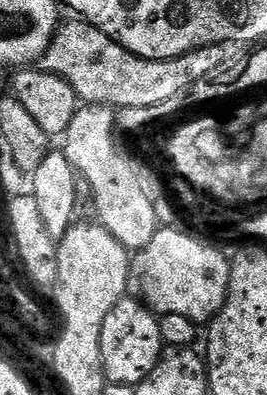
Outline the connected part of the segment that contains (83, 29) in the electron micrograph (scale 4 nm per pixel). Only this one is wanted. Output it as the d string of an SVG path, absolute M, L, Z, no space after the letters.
M78 17L72 20L72 23L64 22L55 32L55 40L43 55L41 63L46 70L54 71L65 81L69 81L80 100L87 105L108 105L118 109L160 104L205 77L229 55L226 46L216 45L197 47L176 59L142 59L113 41L113 37L101 33L101 29L92 27Z

